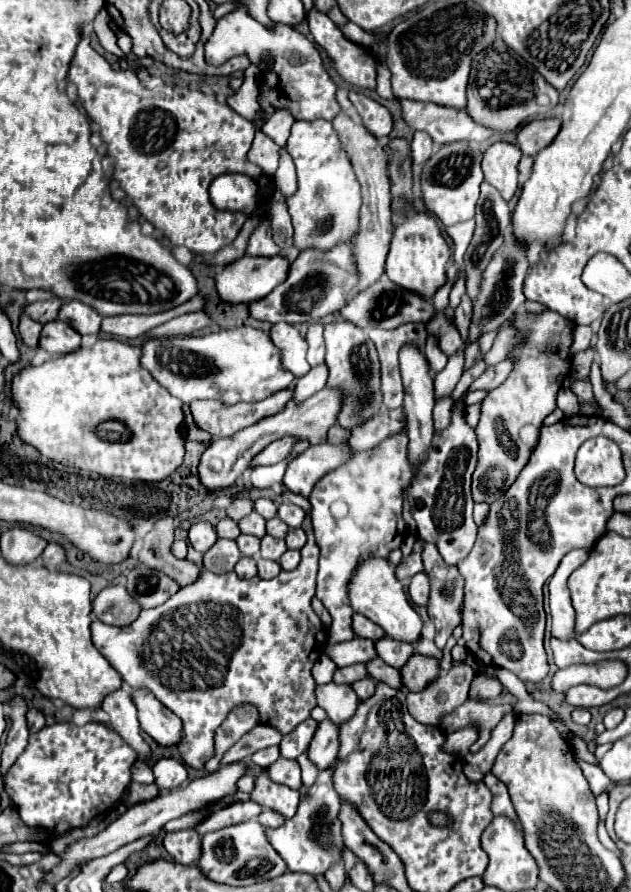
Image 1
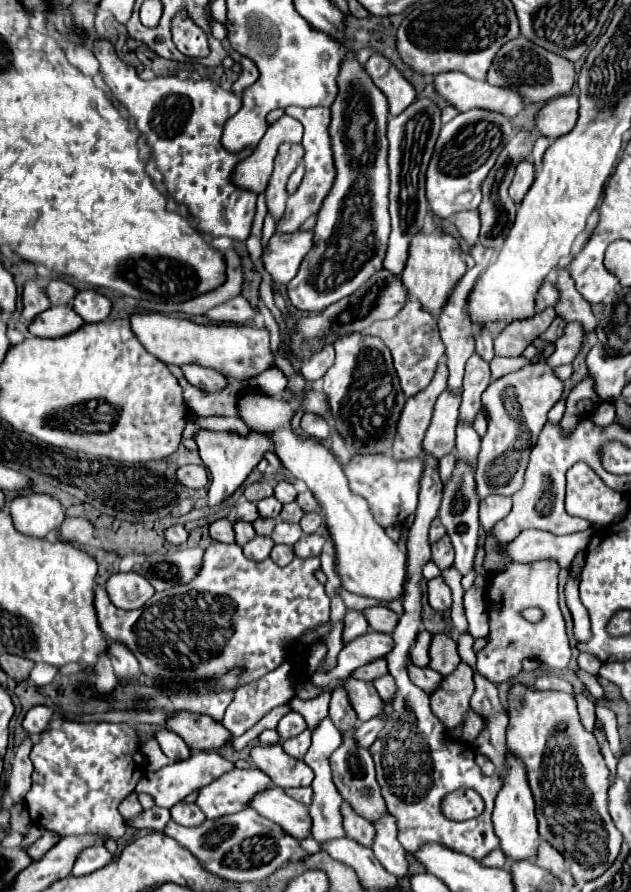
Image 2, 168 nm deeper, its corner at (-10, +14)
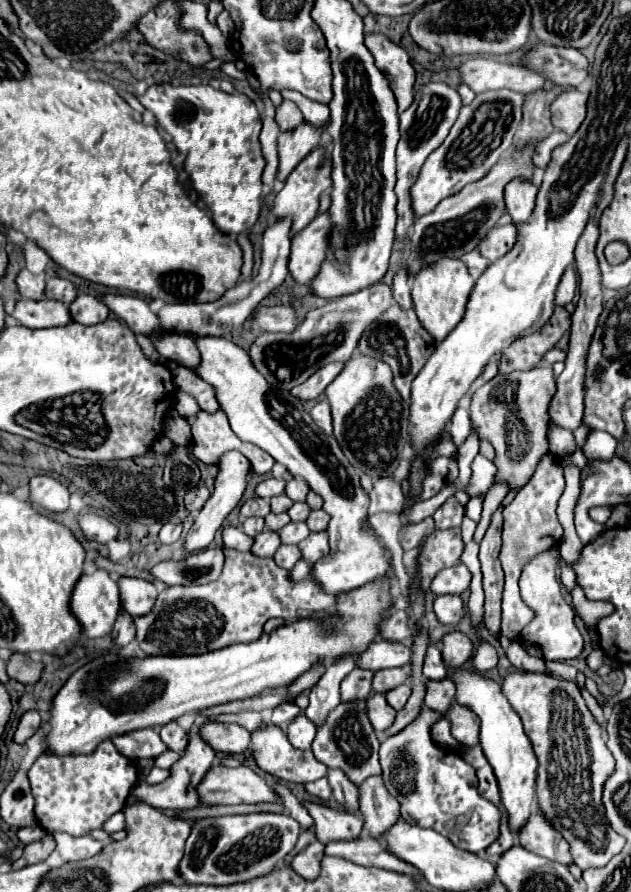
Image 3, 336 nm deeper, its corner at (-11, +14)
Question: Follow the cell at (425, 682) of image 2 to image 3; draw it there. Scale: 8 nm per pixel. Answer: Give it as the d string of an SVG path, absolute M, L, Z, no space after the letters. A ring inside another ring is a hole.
M444 677L444 681L426 681L424 705L444 715L450 703L454 701L454 691L456 691L456 685L452 683L450 677Z

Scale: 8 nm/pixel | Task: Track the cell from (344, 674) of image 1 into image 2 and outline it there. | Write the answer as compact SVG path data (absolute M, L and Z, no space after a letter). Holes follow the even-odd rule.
M383 659L383 661L373 661L371 665L365 665L363 669L357 669L355 673L353 673L353 677L355 679L361 679L361 681L369 681L369 683L373 683L375 679L379 679L379 677L383 677L383 675L387 675L389 671L387 671L387 661Z

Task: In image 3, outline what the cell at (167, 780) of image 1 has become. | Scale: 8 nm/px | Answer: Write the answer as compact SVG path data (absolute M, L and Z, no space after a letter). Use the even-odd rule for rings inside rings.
M170 721L168 725L164 725L160 731L160 737L170 751L182 753L188 745L188 735L180 729L180 725L176 725L176 721Z

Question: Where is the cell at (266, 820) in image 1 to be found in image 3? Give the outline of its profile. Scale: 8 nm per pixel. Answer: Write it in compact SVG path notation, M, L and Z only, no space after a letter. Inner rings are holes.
M316 779L316 781L312 781L312 783L306 783L304 789L306 789L308 795L318 797L320 801L326 801L326 799L332 797L332 789L330 789L330 785L328 785L326 779Z

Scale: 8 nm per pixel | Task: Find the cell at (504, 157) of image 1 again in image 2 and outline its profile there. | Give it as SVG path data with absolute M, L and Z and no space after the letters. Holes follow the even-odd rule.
M521 161L521 163L517 165L513 183L511 183L511 187L509 187L509 197L515 201L515 205L519 205L519 203L523 201L523 197L527 195L533 179L535 179L535 177L533 177L533 163Z

